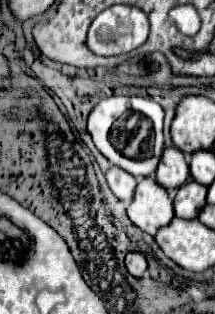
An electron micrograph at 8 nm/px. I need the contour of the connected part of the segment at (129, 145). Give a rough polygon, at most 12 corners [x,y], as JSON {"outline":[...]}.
{"outline":[[106,97],[88,117],[96,149],[130,175],[154,177],[164,109]]}

